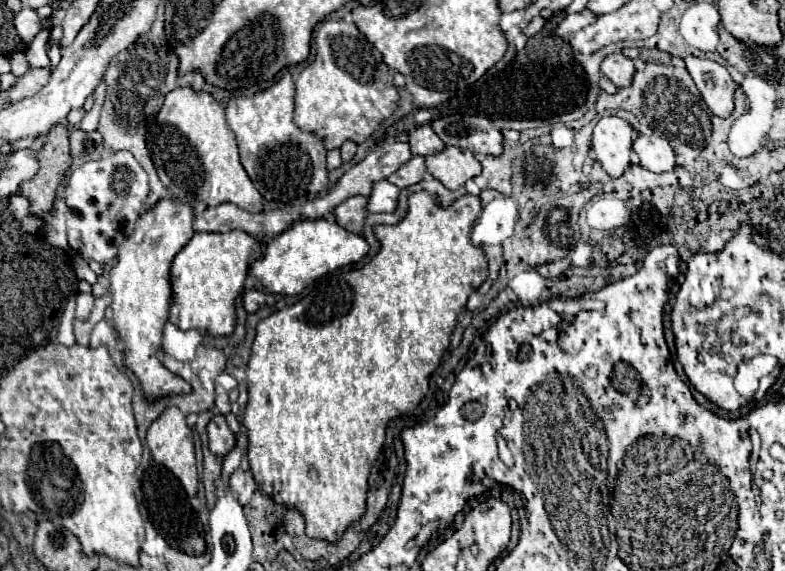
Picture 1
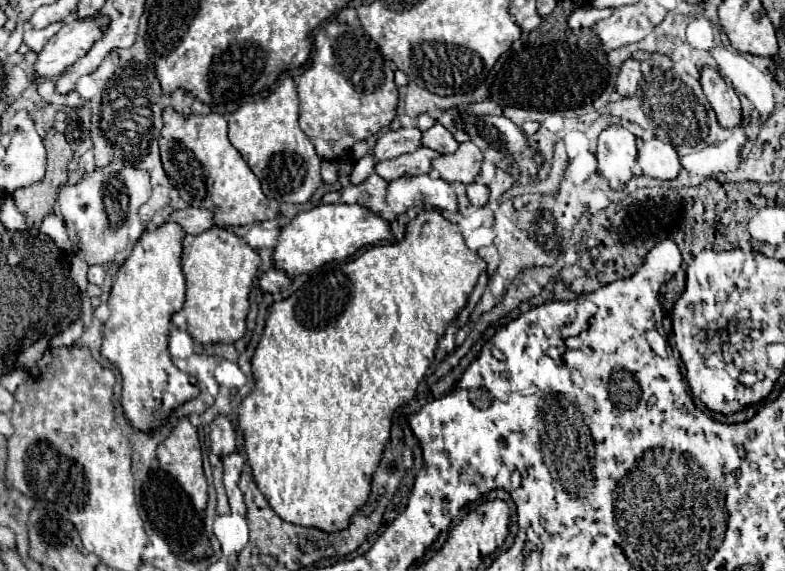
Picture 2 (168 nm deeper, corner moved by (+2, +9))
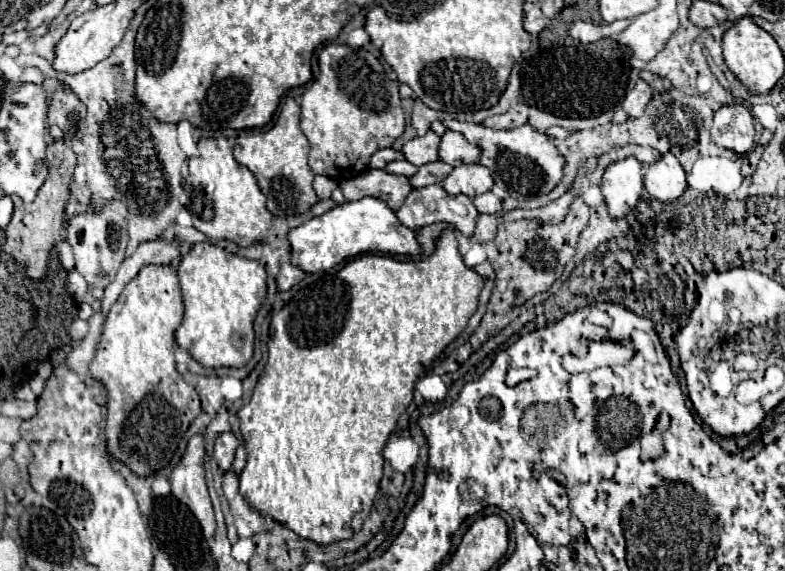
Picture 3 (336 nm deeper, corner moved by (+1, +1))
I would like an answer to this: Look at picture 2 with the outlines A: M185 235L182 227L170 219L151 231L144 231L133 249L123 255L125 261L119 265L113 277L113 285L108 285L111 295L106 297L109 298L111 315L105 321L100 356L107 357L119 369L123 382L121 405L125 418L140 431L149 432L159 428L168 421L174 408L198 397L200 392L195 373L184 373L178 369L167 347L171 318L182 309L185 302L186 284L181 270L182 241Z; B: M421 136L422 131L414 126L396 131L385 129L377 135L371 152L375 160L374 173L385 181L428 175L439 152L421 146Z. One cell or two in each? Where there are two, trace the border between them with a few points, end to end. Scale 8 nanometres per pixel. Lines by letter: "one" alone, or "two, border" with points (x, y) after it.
A: one
B: two, border (420, 146), (411, 152), (404, 152), (375, 164)

